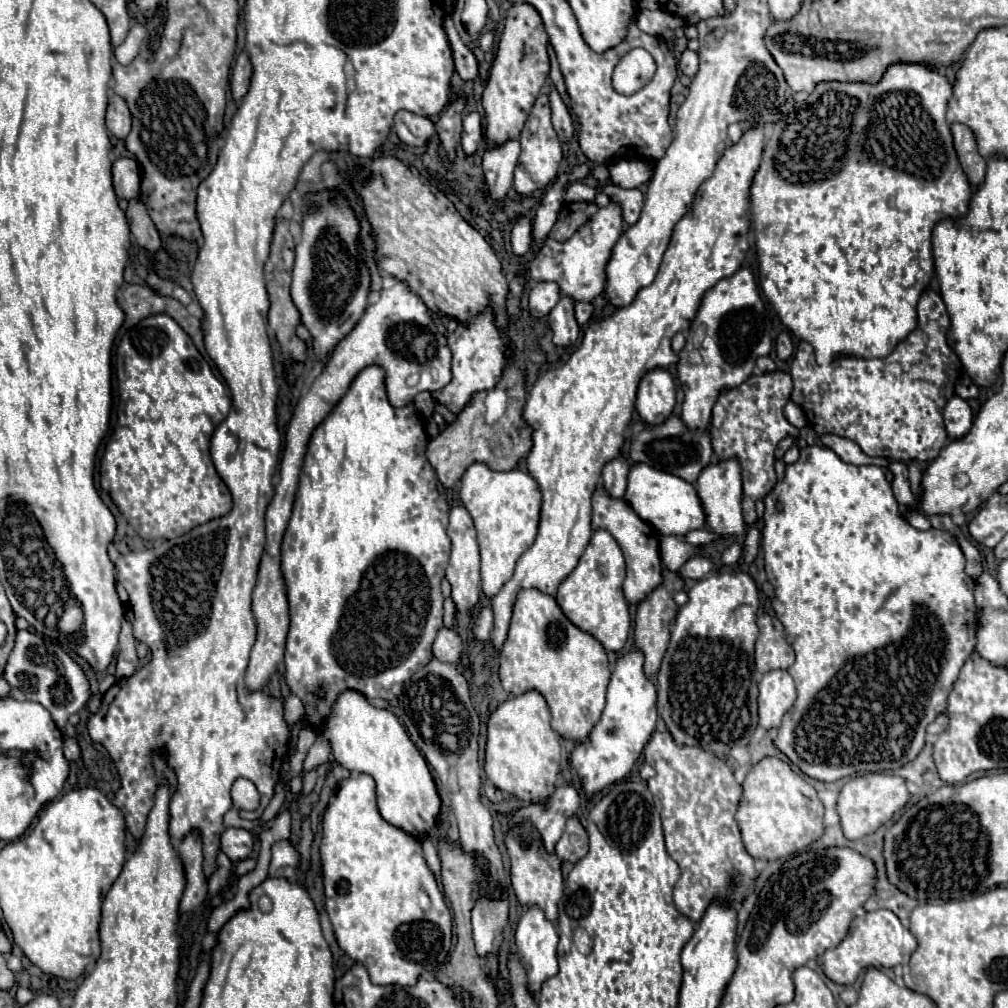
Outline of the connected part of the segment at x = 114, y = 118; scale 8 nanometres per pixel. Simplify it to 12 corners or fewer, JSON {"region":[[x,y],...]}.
{"region":[[118,95],[110,97],[106,127],[124,139],[130,133],[130,111]]}

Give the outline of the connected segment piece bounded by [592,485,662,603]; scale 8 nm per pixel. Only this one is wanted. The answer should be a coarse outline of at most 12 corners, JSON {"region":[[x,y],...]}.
{"region":[[598,485],[592,529],[626,559],[624,595],[642,601],[662,583],[660,533]]}

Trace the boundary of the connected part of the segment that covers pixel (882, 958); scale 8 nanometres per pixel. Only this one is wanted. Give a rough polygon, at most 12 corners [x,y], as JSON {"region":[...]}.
{"region":[[888,909],[852,921],[822,955],[830,981],[904,965],[916,939]]}

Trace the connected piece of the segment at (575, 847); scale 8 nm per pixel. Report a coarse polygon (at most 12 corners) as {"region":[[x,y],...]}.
{"region":[[578,817],[566,821],[556,843],[562,861],[576,863],[588,853],[588,833]]}

